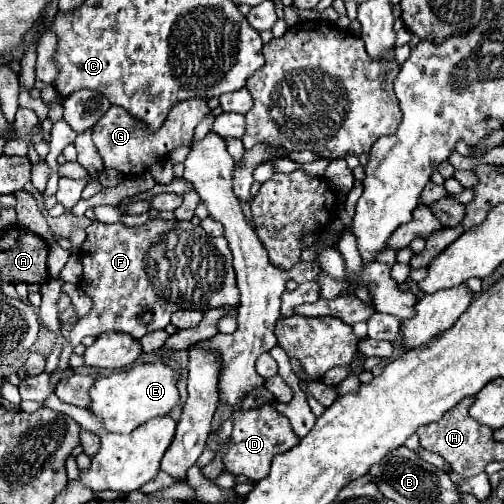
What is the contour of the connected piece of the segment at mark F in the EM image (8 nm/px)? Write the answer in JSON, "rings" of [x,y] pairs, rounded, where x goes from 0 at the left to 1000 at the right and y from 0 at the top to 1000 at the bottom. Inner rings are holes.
{"rings":[[[306,435],[278,450],[250,450],[242,442],[210,446],[198,438],[183,438],[183,446],[171,450],[171,466],[175,470],[159,494],[159,518],[167,526],[159,569],[167,581],[183,589],[187,605],[183,617],[143,649],[139,657],[143,688],[155,685],[171,665],[194,669],[210,657],[238,657],[278,673],[298,657],[325,653],[337,641],[337,625],[353,613],[413,617],[425,609],[476,601],[452,478],[444,470],[417,470],[397,446],[341,435],[341,494],[337,494],[337,474],[325,462],[325,446]]]}

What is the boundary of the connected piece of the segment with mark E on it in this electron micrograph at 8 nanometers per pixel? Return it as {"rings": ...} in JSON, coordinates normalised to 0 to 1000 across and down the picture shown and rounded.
{"rings":[[[321,716],[310,720],[266,720],[258,732],[230,736],[214,748],[190,752],[179,772],[179,815],[202,831],[214,855],[258,859],[274,843],[341,819],[357,796],[349,736]]]}

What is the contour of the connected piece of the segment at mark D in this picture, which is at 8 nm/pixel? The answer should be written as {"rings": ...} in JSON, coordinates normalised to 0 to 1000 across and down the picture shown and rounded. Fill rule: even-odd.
{"rings":[[[536,800],[496,812],[496,815],[464,815],[464,855],[460,855],[460,883],[444,903],[448,935],[464,942],[488,942],[504,958],[532,942],[540,907],[563,899],[595,879],[595,867],[583,859],[571,827],[556,823]]]}

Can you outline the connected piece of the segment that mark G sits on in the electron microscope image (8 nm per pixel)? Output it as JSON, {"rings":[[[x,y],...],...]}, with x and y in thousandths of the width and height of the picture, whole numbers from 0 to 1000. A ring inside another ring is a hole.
{"rings":[[[397,196],[361,200],[357,208],[345,208],[337,216],[325,248],[317,256],[302,260],[286,244],[272,240],[262,228],[254,228],[250,216],[222,208],[206,224],[206,232],[198,232],[198,240],[183,252],[183,276],[187,276],[187,288],[190,288],[202,319],[206,319],[206,331],[226,331],[246,347],[278,347],[302,323],[329,315],[329,308],[341,296],[361,292],[361,288],[377,288],[389,248],[401,240],[401,232],[413,220],[417,216],[413,216],[409,200],[397,200]]]}

